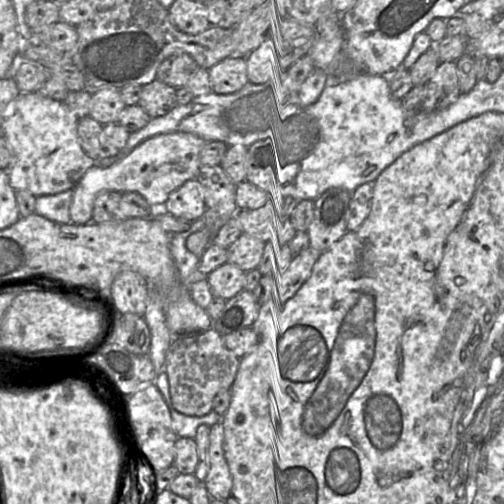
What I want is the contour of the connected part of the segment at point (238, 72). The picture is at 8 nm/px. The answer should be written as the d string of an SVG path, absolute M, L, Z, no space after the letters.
M226 58L208 70L211 91L226 95L248 83L245 58Z

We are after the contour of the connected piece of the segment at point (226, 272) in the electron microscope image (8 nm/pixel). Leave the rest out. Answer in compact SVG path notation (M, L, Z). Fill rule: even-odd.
M226 263L206 276L214 297L230 299L244 290L245 271Z

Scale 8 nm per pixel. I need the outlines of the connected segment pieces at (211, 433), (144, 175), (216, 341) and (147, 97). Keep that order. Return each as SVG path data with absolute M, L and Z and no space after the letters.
M221 424L202 425L194 438L200 459L197 475L212 500L231 496L232 476L224 456L224 431Z
M167 133L144 141L110 167L100 167L95 163L73 188L71 222L79 225L91 222L94 200L103 191L138 193L151 206L162 208L173 191L195 179L200 169L199 157L204 143L203 139L194 134Z
M213 329L174 336L166 352L164 371L168 378L171 409L186 416L201 417L212 411L213 399L221 391L230 391L237 376L240 358L224 344Z
M156 79L142 86L138 105L151 119L164 116L177 106L176 88Z

